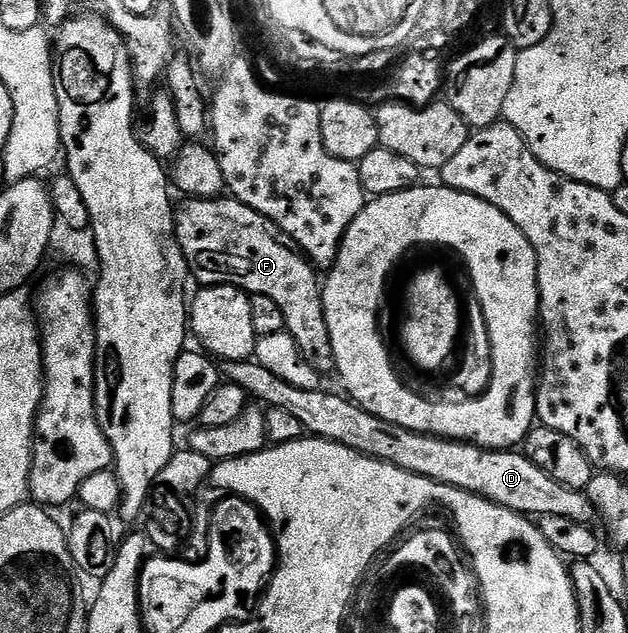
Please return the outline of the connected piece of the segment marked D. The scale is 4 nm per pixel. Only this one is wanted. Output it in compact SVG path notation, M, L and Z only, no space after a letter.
M255 360L225 362L223 374L228 381L239 384L250 399L266 407L284 408L288 414L294 415L314 438L338 442L343 444L343 448L351 448L368 458L415 472L415 476L427 476L427 480L438 486L459 488L463 492L483 496L503 508L511 508L511 512L516 514L537 520L543 516L567 516L567 520L575 520L584 526L594 521L595 511L584 490L572 490L559 484L559 480L543 472L543 468L535 465L524 452L513 448L485 450L474 442L455 442L452 438L437 438L434 434L399 428L399 424L391 424L367 412L344 393L328 394L325 388L295 388L293 384L279 380L275 372L267 372L267 368Z

